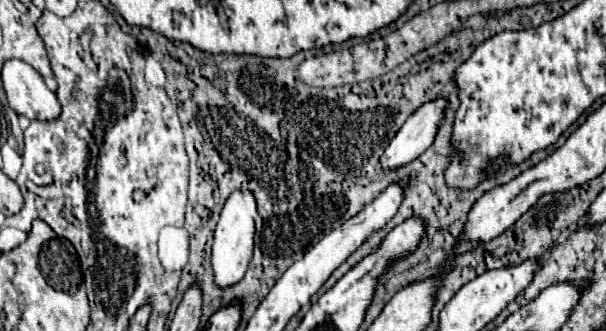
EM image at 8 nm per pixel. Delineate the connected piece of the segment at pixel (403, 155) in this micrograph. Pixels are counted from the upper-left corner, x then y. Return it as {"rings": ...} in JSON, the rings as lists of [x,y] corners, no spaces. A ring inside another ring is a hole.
{"rings":[[[437,97],[421,105],[397,131],[397,135],[393,137],[393,141],[381,157],[381,165],[385,169],[395,169],[425,153],[435,141],[447,105],[449,101],[445,97]]]}

